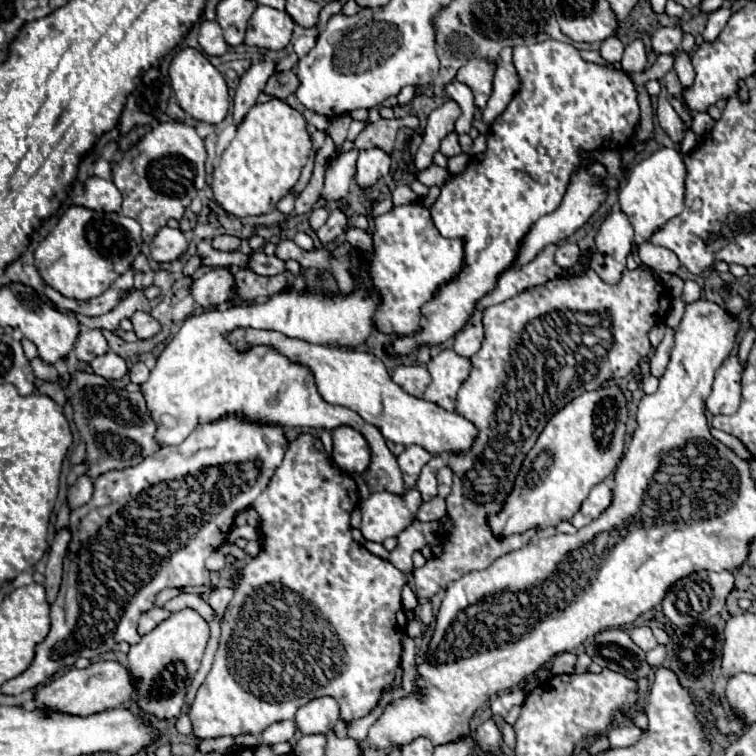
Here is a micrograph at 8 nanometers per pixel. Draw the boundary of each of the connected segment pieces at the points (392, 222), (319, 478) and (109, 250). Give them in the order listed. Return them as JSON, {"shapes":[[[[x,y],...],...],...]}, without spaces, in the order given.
{"shapes":[[[[410,203],[402,207],[394,207],[390,213],[380,215],[374,229],[374,257],[370,263],[370,277],[374,281],[374,287],[382,295],[380,307],[380,331],[386,335],[408,335],[418,329],[418,317],[420,307],[432,297],[438,285],[452,279],[464,263],[464,249],[460,239],[446,239],[438,233],[430,219],[430,211],[420,207],[420,203]]],[[[300,435],[298,439],[290,441],[286,457],[282,465],[276,469],[274,477],[270,479],[270,485],[262,491],[262,495],[254,501],[254,509],[262,517],[262,551],[258,553],[256,559],[252,559],[244,567],[244,579],[238,585],[224,617],[222,617],[222,637],[220,645],[214,657],[214,665],[210,673],[206,675],[206,681],[200,685],[196,691],[196,697],[188,709],[188,717],[192,721],[192,733],[198,739],[210,739],[210,737],[220,737],[220,735],[230,735],[238,737],[244,733],[250,735],[260,735],[264,729],[268,729],[272,723],[284,721],[284,719],[294,719],[298,707],[306,705],[314,697],[324,697],[330,695],[338,701],[340,705],[340,717],[346,723],[352,723],[354,719],[366,717],[382,699],[384,687],[390,685],[390,681],[396,675],[396,669],[402,661],[402,641],[406,637],[406,613],[400,603],[400,591],[406,585],[406,575],[398,571],[390,561],[384,561],[376,555],[372,555],[368,549],[358,545],[352,535],[350,535],[350,513],[358,503],[358,489],[352,477],[346,471],[334,469],[324,455],[324,451],[316,453],[314,451],[314,437],[312,435]]],[[[68,207],[54,231],[38,245],[34,259],[44,283],[68,299],[92,299],[110,289],[142,251],[140,225],[122,213],[98,213],[86,207]]]]}

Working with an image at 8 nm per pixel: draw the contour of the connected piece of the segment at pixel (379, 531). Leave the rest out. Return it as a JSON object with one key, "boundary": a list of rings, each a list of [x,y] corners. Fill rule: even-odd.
{"boundary":[[[408,489],[406,495],[398,497],[388,491],[372,493],[366,501],[362,501],[362,523],[360,531],[366,541],[384,543],[388,537],[396,537],[404,531],[418,511],[422,499],[416,489]]]}

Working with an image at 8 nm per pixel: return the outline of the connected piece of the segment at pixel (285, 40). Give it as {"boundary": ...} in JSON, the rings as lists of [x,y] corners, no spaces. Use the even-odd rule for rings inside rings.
{"boundary":[[[258,5],[248,23],[244,43],[260,49],[280,51],[290,43],[292,29],[294,29],[294,21],[286,11]]]}

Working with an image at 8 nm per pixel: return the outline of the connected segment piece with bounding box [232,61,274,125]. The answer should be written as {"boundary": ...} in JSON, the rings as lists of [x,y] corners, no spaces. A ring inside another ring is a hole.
{"boundary":[[[260,61],[260,63],[252,65],[240,77],[240,83],[238,83],[236,95],[234,95],[234,107],[232,107],[234,125],[242,123],[242,119],[246,117],[246,111],[256,103],[258,95],[264,91],[264,85],[272,73],[274,73],[274,63]]]}

